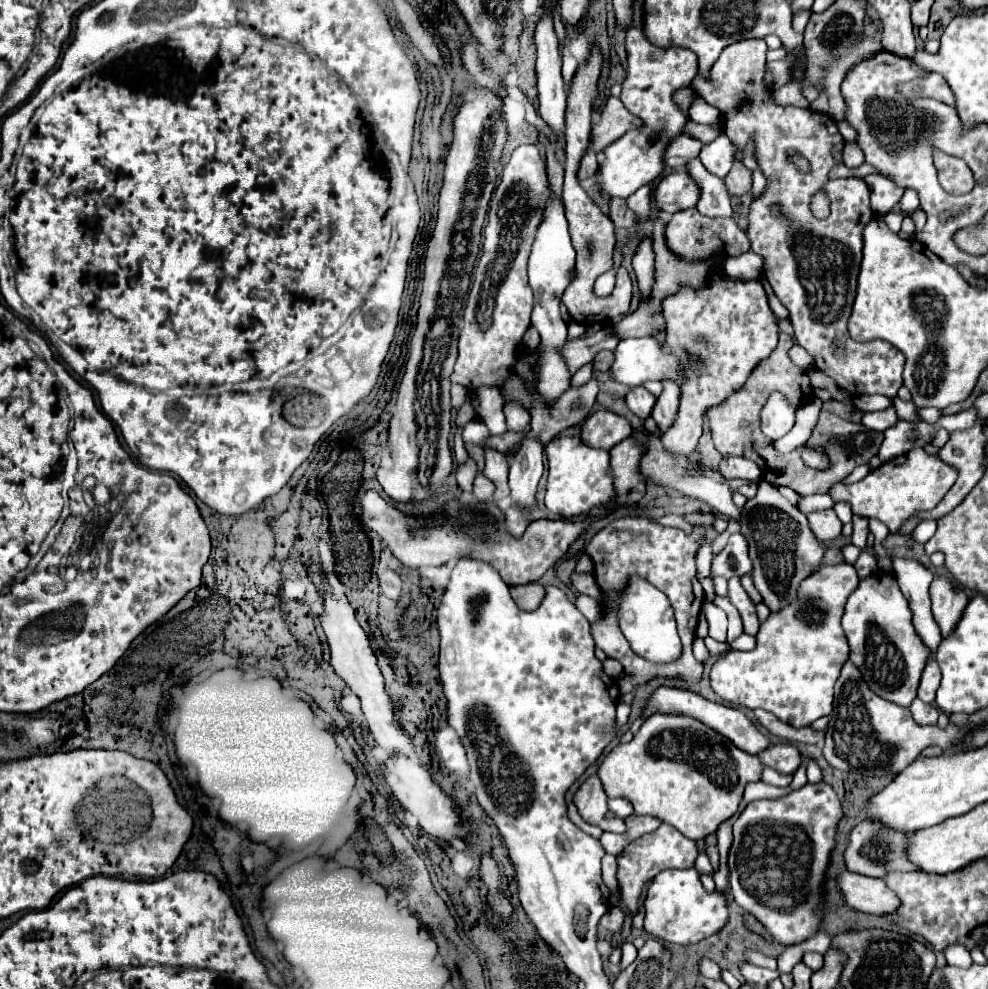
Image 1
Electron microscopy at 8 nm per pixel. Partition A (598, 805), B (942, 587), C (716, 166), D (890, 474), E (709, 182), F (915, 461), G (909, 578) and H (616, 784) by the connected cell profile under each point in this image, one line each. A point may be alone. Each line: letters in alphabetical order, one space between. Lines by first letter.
A
B
C
D F
E
G
H

